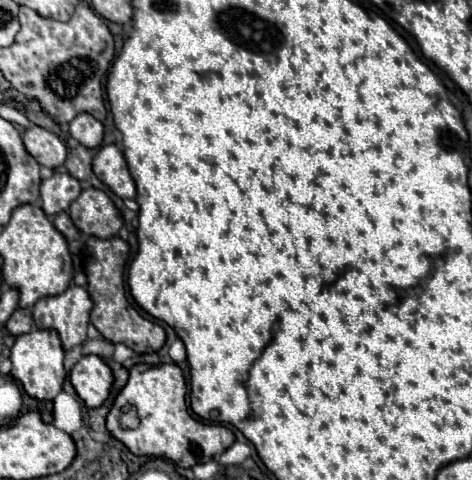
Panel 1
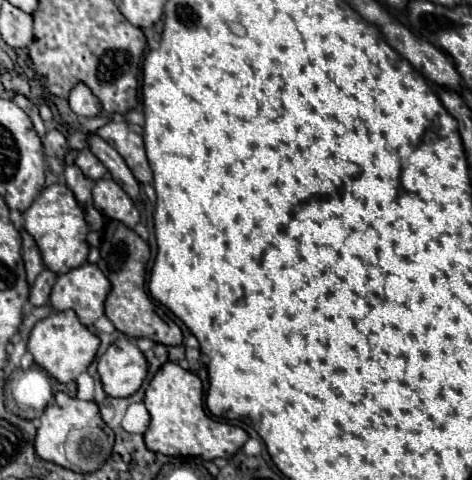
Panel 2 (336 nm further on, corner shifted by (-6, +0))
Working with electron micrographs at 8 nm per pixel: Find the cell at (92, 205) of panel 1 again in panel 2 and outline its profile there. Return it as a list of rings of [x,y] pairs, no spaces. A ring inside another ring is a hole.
[[[102,178],[94,182],[92,200],[96,210],[112,220],[124,222],[128,228],[134,228],[140,220],[140,212],[134,206],[132,198],[112,178]]]

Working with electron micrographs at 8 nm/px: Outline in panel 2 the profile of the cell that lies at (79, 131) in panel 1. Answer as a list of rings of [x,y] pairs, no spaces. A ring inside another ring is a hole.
[[[76,84],[72,88],[68,102],[70,102],[70,108],[82,118],[96,118],[102,112],[100,100],[84,84]]]

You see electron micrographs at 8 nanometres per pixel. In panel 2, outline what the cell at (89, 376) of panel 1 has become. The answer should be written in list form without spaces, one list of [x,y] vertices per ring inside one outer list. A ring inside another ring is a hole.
[[[118,338],[98,358],[98,374],[108,396],[132,396],[146,378],[144,354],[128,338]]]

